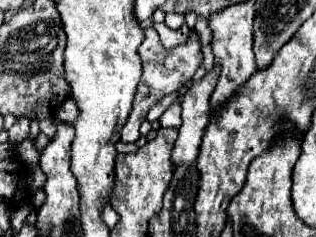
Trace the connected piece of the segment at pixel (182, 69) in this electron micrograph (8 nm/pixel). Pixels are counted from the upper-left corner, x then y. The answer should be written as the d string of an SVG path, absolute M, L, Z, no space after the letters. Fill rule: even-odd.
M145 21L143 29L145 29L145 41L139 47L139 55L141 55L141 61L143 61L143 77L141 77L139 87L137 87L137 95L135 95L135 101L133 101L133 111L129 115L129 121L123 127L123 143L135 143L139 139L139 125L143 123L143 119L145 119L147 111L153 107L153 103L157 103L165 95L179 91L185 85L185 81L195 75L197 67L203 61L201 41L199 41L199 35L195 31L189 33L189 37L183 45L177 45L173 49L165 49L161 45L161 39L159 39L157 31L153 29L151 21Z

